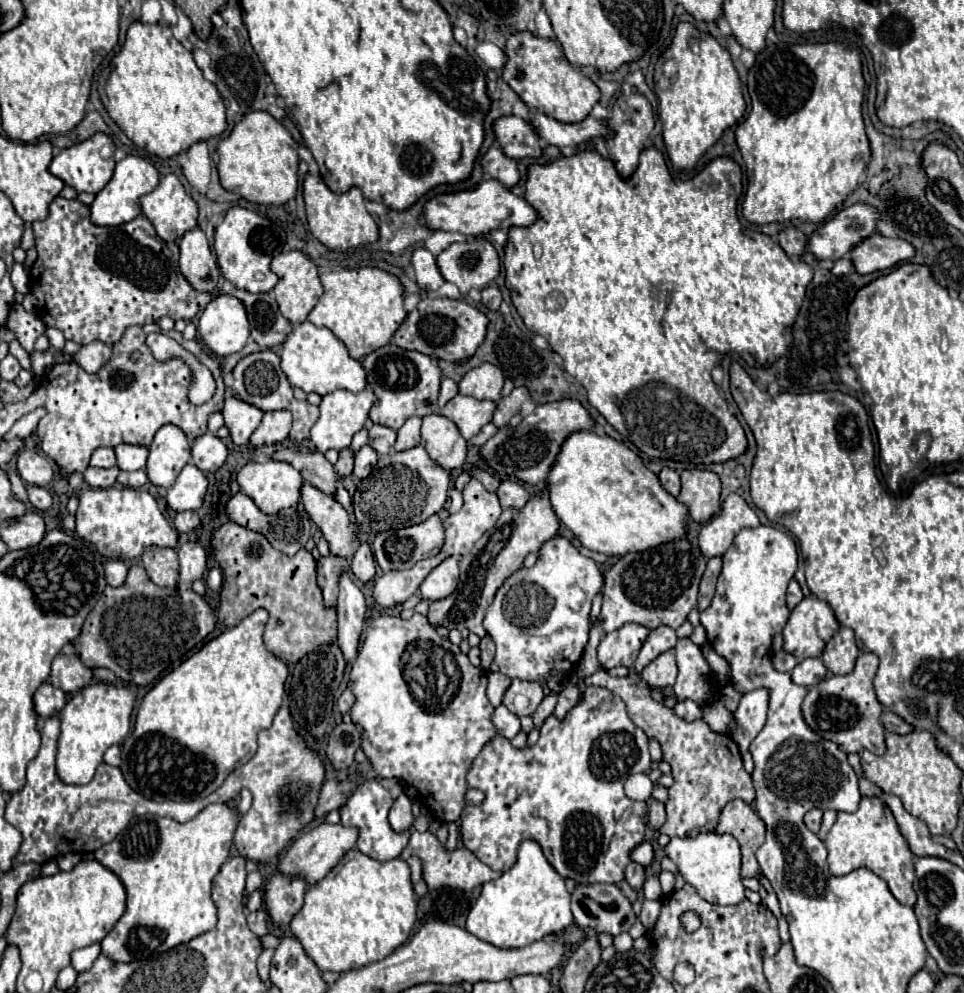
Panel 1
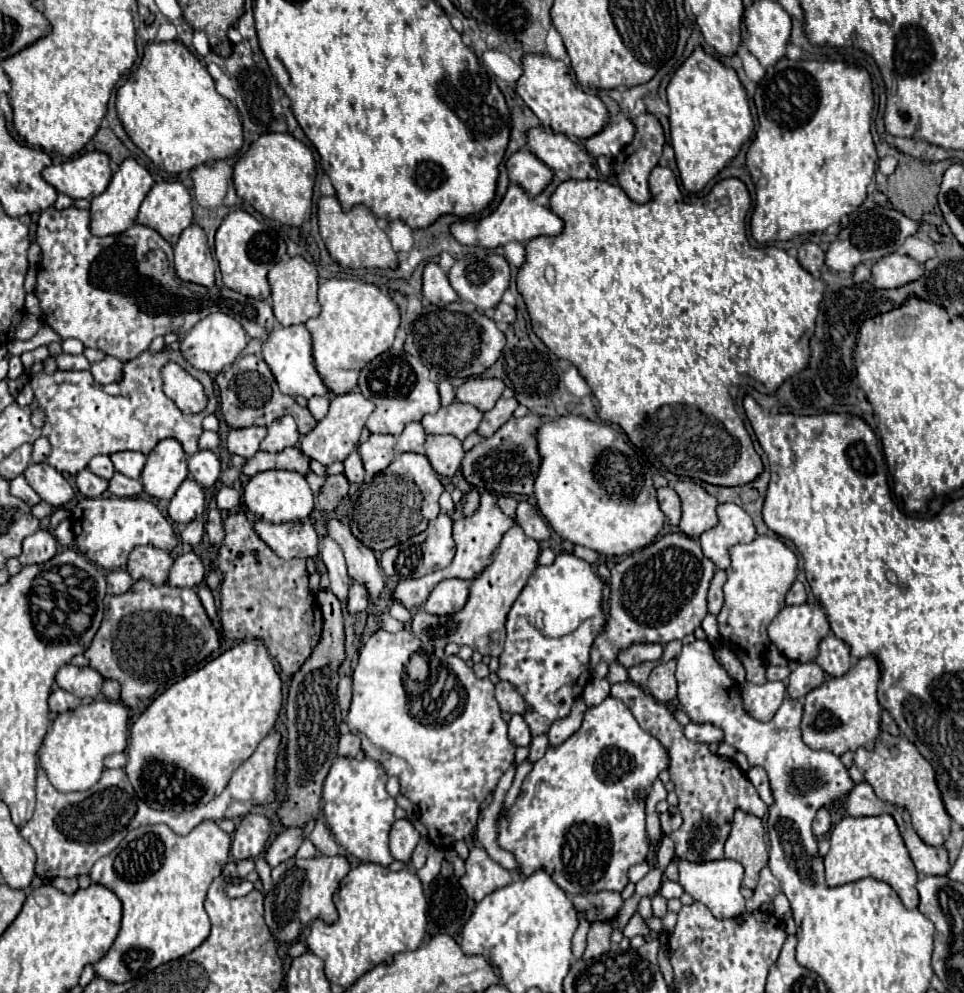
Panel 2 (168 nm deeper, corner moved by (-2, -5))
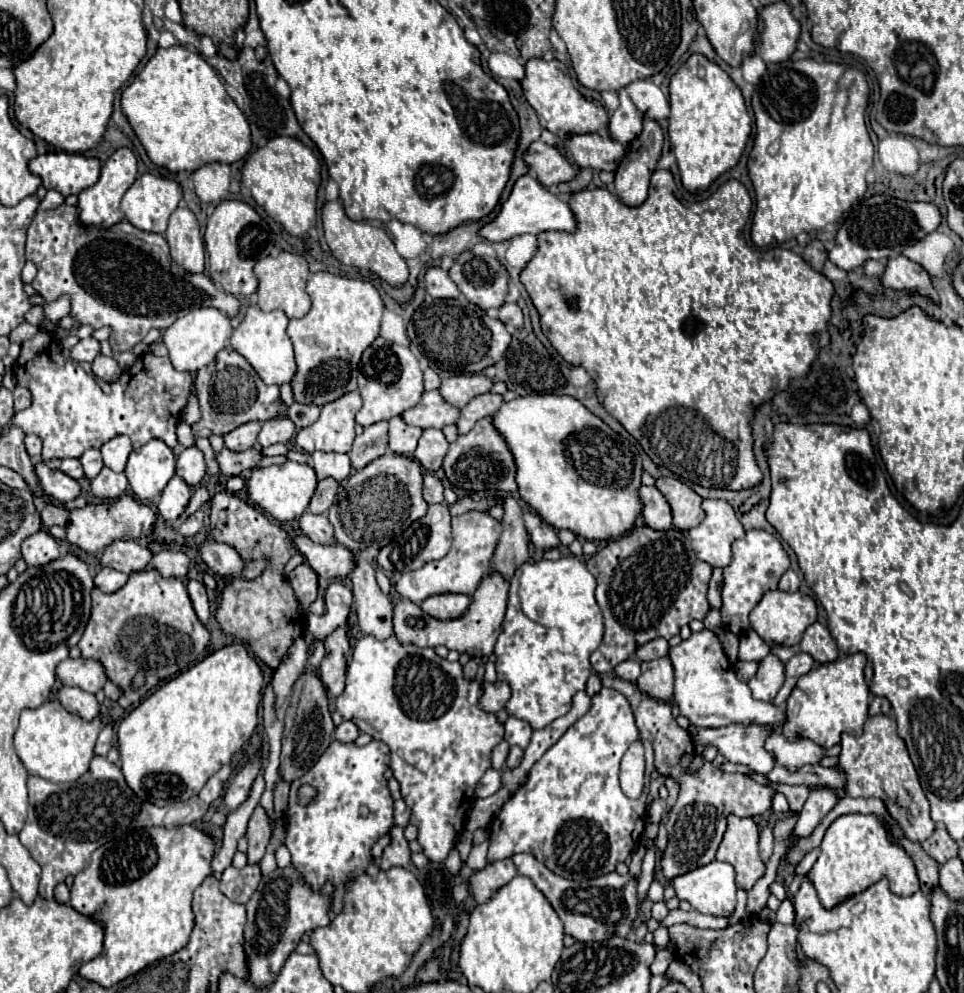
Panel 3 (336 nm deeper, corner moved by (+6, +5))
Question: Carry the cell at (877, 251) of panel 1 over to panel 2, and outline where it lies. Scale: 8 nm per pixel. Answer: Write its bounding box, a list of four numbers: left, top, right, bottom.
[872,255,924,289]

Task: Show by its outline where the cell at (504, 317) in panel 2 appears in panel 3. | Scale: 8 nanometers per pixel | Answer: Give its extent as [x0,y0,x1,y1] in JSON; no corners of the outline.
[498,303,524,331]

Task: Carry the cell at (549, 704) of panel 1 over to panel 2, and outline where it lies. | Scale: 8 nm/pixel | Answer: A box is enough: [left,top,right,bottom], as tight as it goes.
[528,735,548,761]

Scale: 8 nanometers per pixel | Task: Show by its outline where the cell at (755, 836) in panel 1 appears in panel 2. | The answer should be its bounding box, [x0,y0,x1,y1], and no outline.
[724,811,766,889]

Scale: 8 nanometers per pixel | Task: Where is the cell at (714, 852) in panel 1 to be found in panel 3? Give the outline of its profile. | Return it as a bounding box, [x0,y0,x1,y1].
[672,861,736,917]

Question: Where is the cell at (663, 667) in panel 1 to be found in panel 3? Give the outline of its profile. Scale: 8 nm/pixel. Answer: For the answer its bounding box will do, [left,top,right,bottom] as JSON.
[636,657,674,701]

